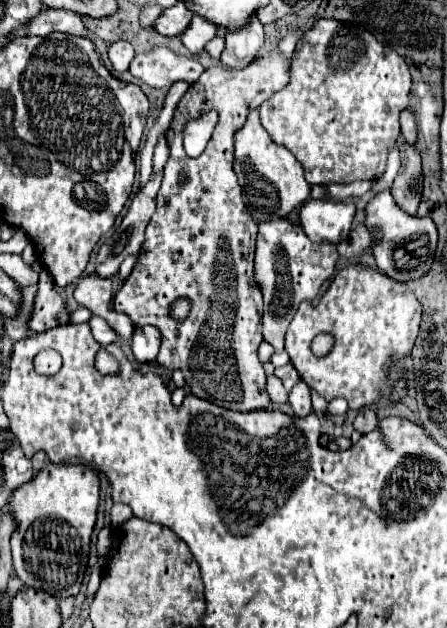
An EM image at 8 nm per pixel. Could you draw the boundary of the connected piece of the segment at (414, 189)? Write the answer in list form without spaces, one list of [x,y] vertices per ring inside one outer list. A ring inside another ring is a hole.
[[[400,142],[398,146],[400,150],[400,174],[396,176],[394,184],[392,184],[392,196],[396,200],[396,204],[408,212],[408,214],[416,214],[418,202],[420,202],[420,192],[422,192],[422,170],[420,170],[420,158],[414,146]]]

